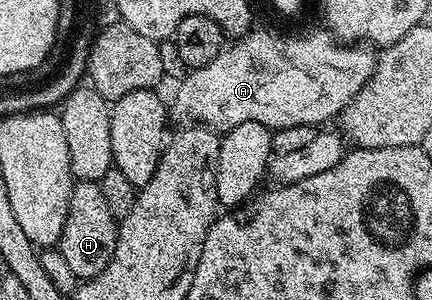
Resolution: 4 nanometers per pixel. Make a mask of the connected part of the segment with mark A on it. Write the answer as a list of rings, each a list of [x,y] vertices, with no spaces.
[[[252,31],[246,37],[228,44],[205,67],[190,70],[178,82],[175,109],[188,122],[206,125],[208,129],[226,131],[237,123],[261,123],[272,131],[281,127],[322,126],[322,121],[338,118],[351,100],[373,75],[376,54],[359,43],[340,43],[330,32],[311,33],[308,37],[278,37],[275,33]]]

